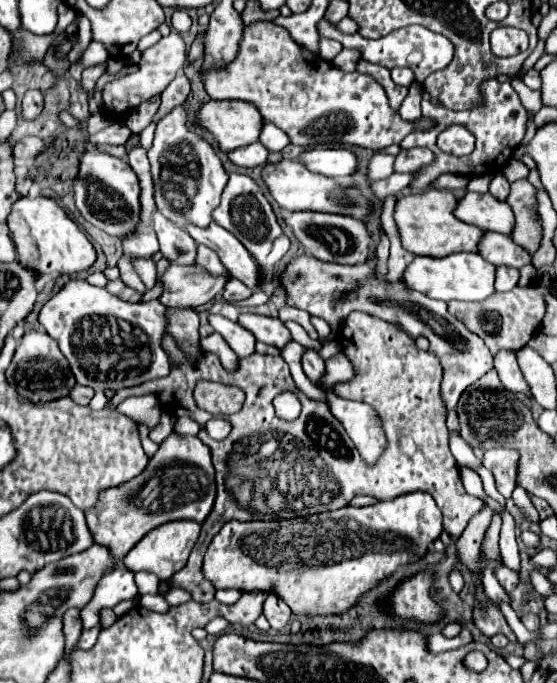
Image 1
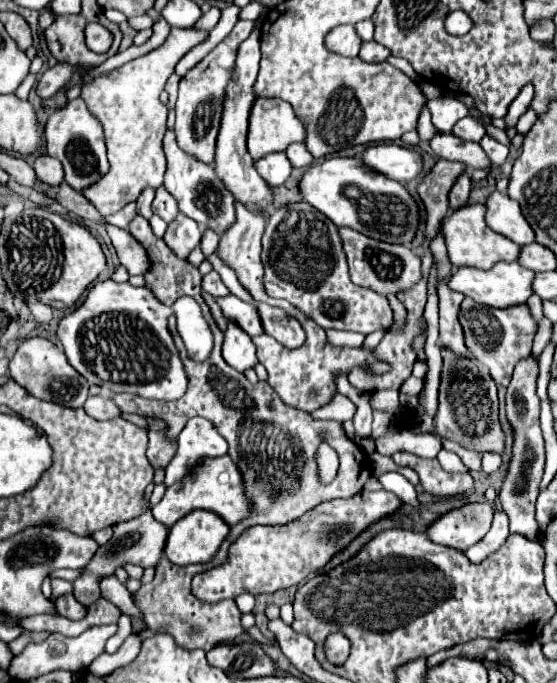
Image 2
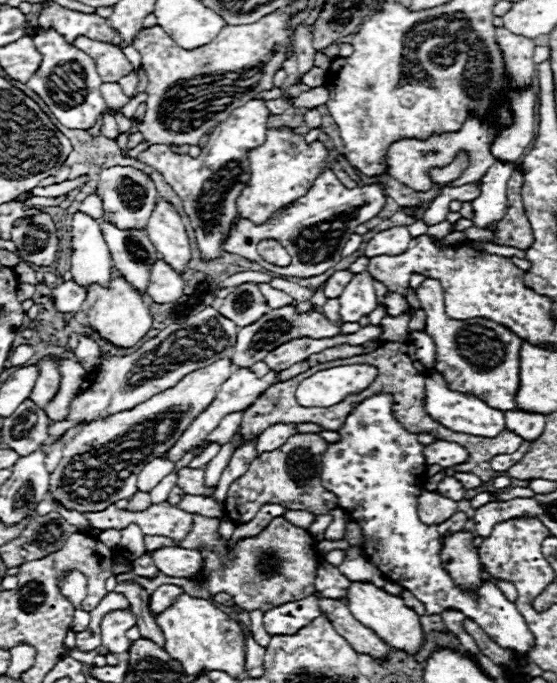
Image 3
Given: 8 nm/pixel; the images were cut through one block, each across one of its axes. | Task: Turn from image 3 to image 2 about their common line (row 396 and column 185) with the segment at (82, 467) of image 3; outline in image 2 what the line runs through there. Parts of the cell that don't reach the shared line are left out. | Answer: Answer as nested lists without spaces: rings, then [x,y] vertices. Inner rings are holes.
[[[170,128],[164,134],[164,152],[168,160],[164,186],[178,200],[180,212],[196,220],[198,226],[212,228],[218,234],[222,234],[228,226],[232,226],[236,220],[234,200],[232,200],[232,194],[224,188],[224,184],[220,184],[220,178],[214,172],[214,164],[204,164],[202,160],[194,160],[194,156],[188,156],[184,150],[180,150],[176,142],[176,134]]]

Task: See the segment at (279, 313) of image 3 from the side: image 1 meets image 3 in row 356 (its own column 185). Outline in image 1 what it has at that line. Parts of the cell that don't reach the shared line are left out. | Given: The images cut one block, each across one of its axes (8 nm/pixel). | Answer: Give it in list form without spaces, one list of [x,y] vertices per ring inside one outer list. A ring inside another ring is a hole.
[[[160,212],[154,214],[154,230],[158,234],[162,254],[172,264],[194,264],[196,242],[190,238],[186,230],[178,228],[166,216],[160,216]]]

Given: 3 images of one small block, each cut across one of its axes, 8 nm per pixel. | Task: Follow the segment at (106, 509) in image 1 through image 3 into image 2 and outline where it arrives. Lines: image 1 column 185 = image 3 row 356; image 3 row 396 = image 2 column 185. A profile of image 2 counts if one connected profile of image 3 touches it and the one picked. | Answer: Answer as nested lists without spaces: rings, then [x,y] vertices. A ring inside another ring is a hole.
[[[218,456],[218,458],[208,458],[204,464],[200,464],[192,476],[186,476],[180,484],[174,484],[166,490],[164,498],[152,508],[152,514],[158,522],[166,524],[168,528],[174,526],[182,516],[186,516],[192,510],[212,510],[224,520],[228,520],[230,526],[246,520],[254,512],[254,502],[248,500],[246,488],[244,488],[244,478],[240,476],[240,468],[232,462],[232,458]]]

